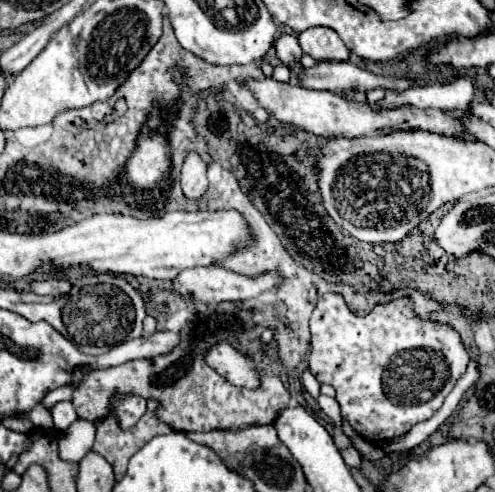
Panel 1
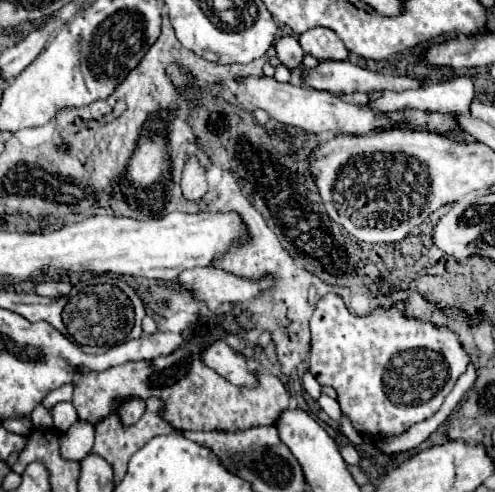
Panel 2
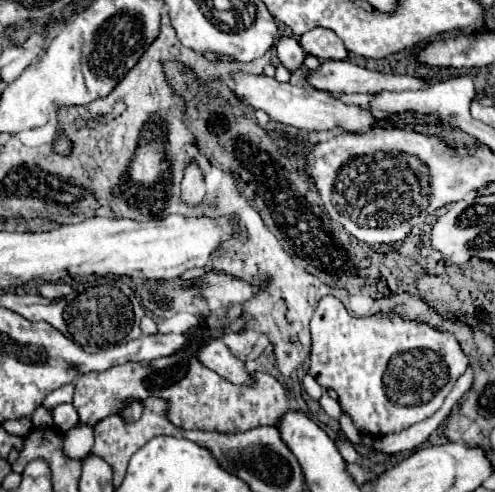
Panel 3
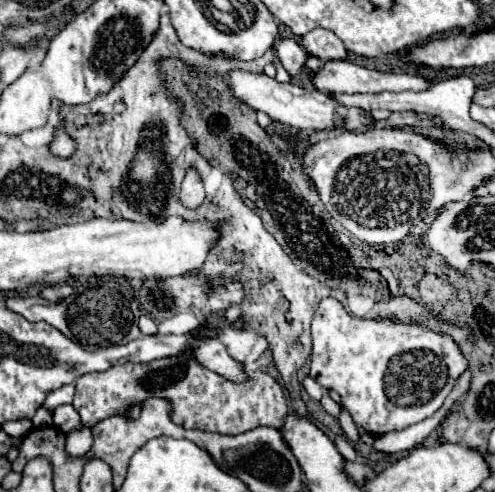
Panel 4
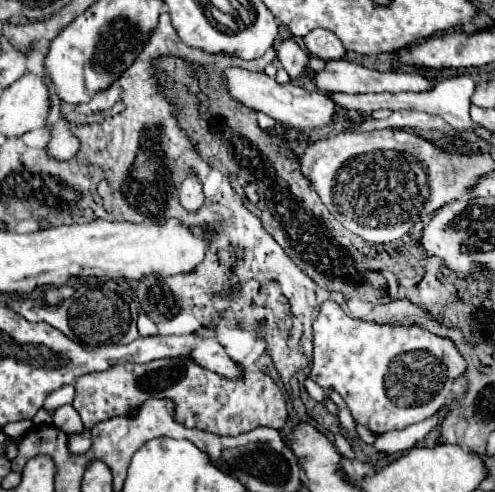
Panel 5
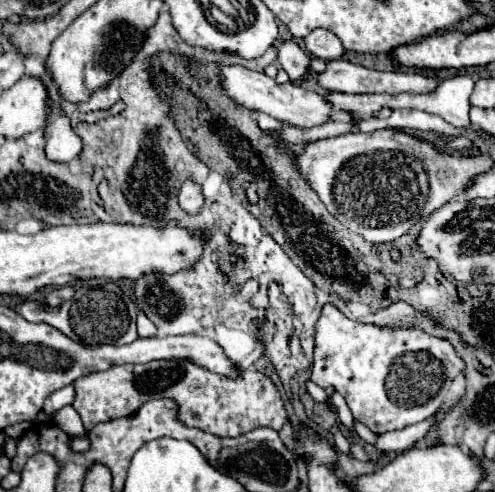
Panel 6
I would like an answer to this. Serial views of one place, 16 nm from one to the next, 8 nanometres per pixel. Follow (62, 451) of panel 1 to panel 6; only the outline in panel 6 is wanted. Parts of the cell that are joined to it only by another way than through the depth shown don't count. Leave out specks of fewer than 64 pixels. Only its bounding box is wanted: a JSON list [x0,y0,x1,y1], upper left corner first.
[70,432,90,452]

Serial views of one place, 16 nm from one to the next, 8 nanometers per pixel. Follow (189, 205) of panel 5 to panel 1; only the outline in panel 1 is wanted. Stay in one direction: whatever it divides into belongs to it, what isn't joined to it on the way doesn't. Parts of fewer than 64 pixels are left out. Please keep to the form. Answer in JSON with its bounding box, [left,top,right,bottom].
[182,152,208,198]

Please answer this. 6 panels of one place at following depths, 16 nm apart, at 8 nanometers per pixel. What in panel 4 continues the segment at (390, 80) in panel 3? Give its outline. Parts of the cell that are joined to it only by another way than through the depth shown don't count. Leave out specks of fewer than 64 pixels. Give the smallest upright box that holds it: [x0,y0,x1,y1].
[310,60,428,94]

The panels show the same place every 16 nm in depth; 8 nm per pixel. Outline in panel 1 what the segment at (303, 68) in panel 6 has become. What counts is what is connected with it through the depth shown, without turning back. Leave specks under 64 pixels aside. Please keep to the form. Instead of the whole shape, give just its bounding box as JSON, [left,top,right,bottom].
[274,34,302,66]

